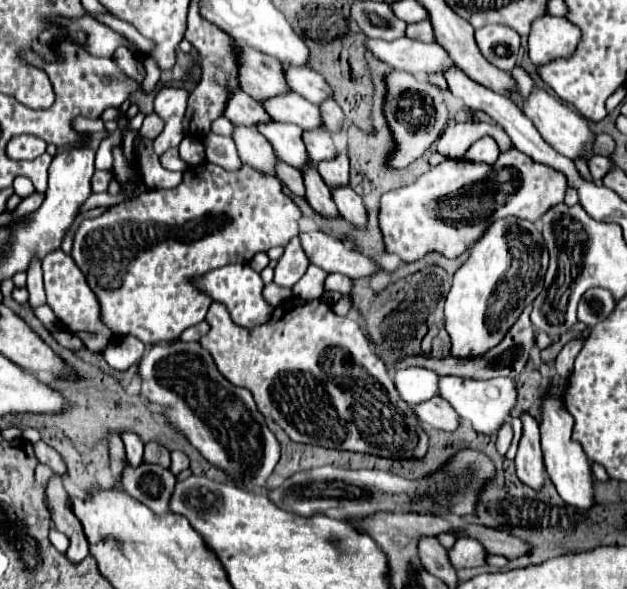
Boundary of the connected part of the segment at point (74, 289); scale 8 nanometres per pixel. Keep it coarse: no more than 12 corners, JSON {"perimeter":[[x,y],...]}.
{"perimeter":[[63,250],[43,258],[47,306],[100,353],[111,342],[99,302]]}

